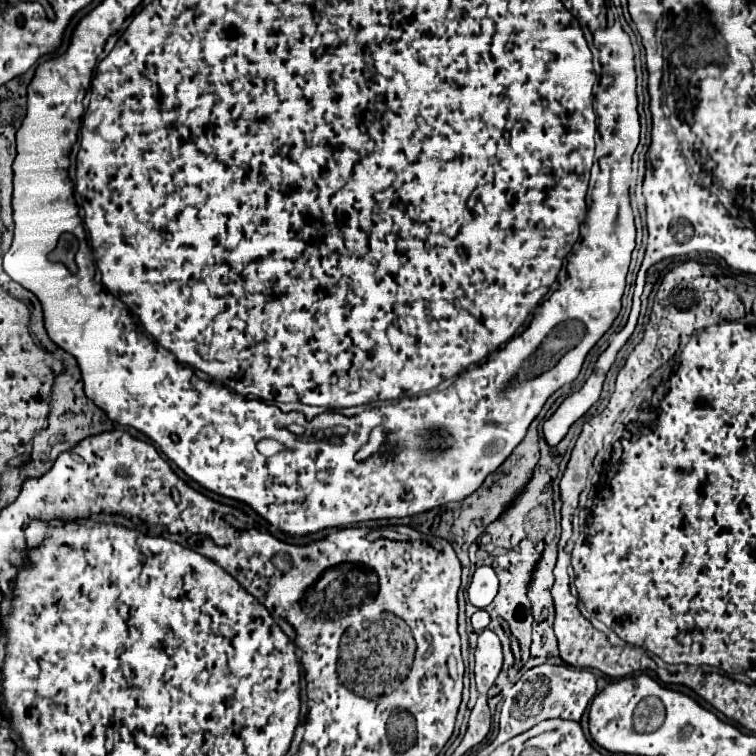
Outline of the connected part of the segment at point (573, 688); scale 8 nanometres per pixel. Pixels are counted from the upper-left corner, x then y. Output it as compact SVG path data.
M537 665L523 673L523 677L509 689L503 699L501 715L499 715L499 735L489 745L489 751L497 745L509 741L511 737L531 729L543 719L567 719L579 721L587 703L595 697L595 675L585 669L571 669L563 665Z

